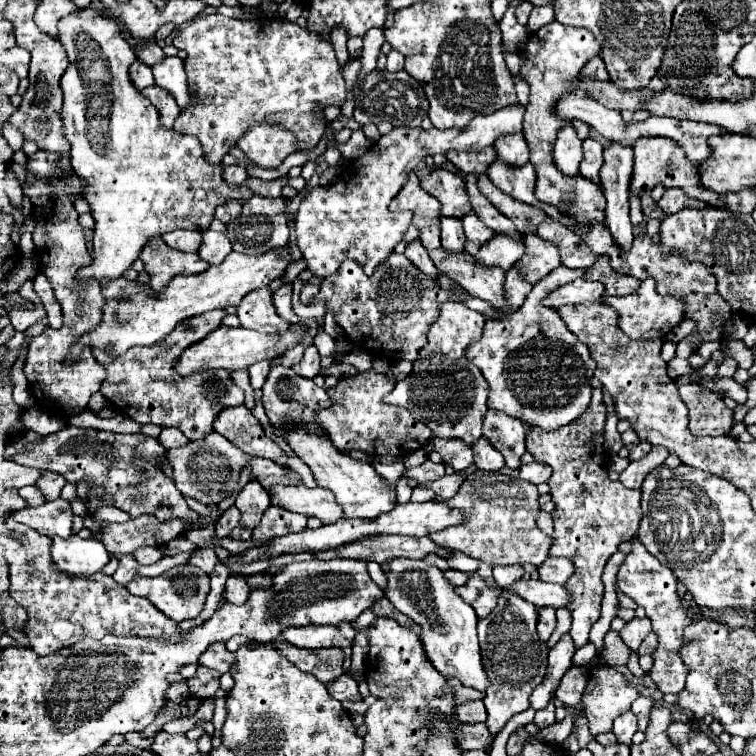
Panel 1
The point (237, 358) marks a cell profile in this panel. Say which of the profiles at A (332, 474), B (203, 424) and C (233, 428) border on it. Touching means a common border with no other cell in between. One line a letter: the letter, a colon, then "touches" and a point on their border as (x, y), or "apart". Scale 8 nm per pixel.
A: apart
B: touches (198, 371)
C: apart

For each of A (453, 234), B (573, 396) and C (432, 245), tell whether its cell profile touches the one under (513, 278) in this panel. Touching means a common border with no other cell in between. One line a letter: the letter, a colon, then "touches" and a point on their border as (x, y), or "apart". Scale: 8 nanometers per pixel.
A: apart
B: touches (524, 301)
C: touches (504, 291)

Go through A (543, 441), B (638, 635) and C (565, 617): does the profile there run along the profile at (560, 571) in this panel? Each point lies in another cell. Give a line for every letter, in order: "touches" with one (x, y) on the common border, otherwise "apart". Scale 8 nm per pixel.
A: touches (570, 562)
B: apart
C: apart

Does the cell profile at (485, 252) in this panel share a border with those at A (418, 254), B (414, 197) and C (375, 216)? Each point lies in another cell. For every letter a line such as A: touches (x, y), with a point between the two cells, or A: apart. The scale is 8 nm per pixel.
A: apart
B: apart
C: apart

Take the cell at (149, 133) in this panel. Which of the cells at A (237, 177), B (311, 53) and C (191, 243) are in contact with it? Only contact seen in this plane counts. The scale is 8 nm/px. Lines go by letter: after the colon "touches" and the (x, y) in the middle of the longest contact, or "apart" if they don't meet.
A: touches (227, 182)
B: touches (199, 143)
C: touches (182, 228)

